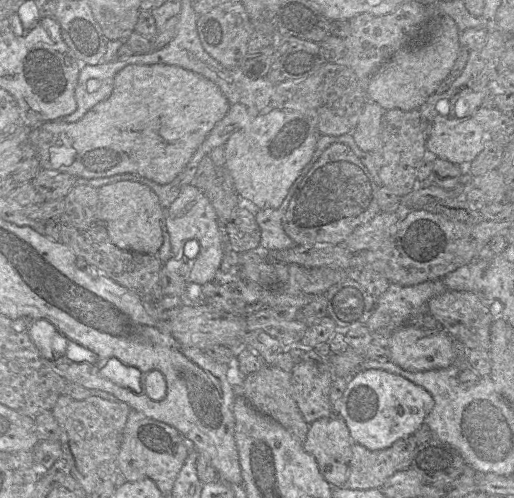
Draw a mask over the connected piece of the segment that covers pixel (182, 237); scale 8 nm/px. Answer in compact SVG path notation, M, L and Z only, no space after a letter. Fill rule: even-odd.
M192 184L184 185L179 196L170 204L168 209L168 216L166 221L167 231L170 236L171 252L175 260L183 261L182 264L182 276L187 283L190 284L203 285L208 282L215 280L216 273L220 268L224 257L223 249L223 226L219 223L216 212L205 195L204 192L200 191L198 188ZM188 240L196 240L199 244L199 252L194 259L188 259L184 254L184 245Z

